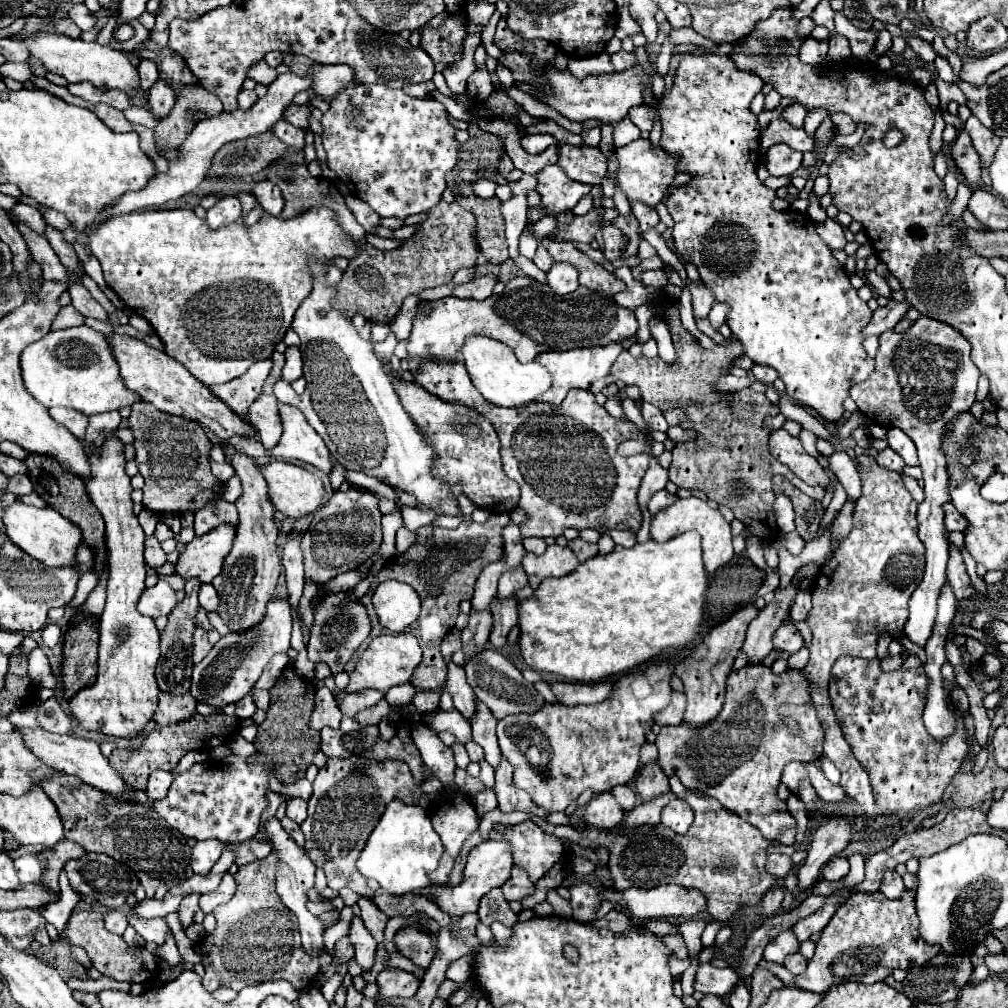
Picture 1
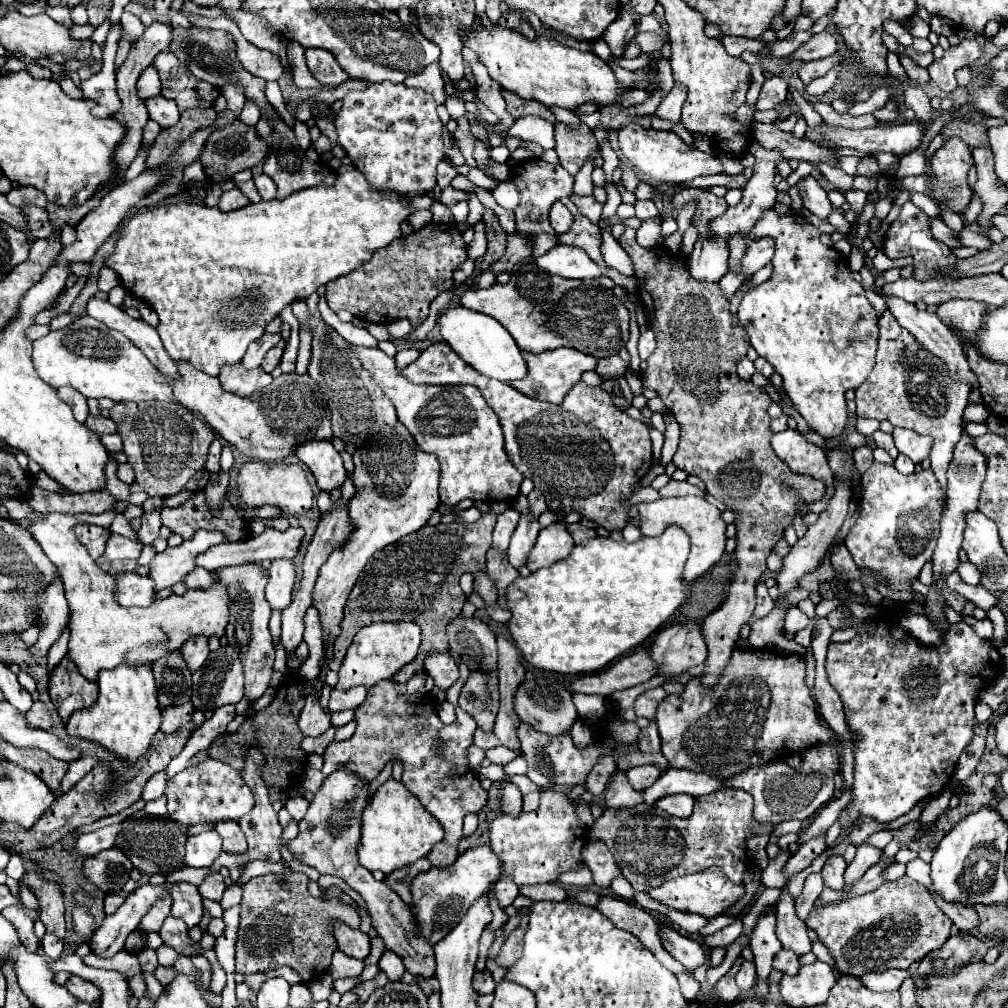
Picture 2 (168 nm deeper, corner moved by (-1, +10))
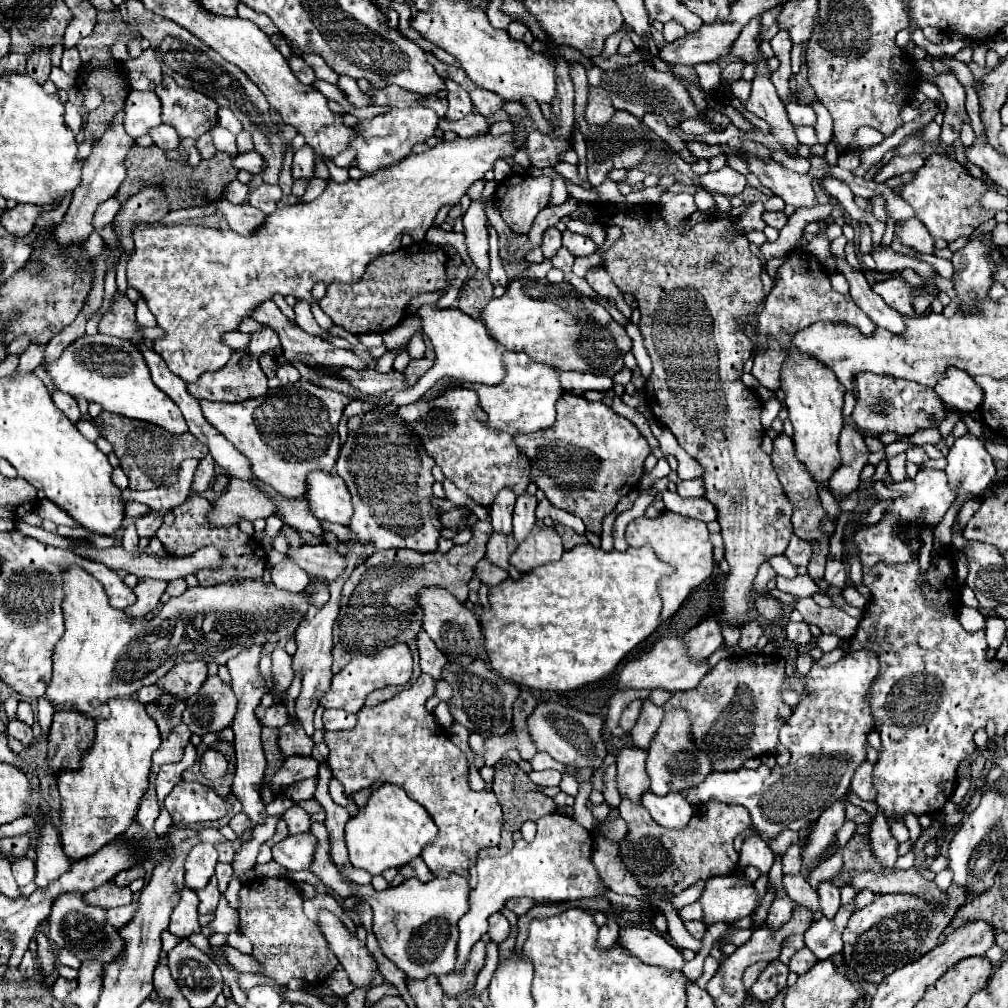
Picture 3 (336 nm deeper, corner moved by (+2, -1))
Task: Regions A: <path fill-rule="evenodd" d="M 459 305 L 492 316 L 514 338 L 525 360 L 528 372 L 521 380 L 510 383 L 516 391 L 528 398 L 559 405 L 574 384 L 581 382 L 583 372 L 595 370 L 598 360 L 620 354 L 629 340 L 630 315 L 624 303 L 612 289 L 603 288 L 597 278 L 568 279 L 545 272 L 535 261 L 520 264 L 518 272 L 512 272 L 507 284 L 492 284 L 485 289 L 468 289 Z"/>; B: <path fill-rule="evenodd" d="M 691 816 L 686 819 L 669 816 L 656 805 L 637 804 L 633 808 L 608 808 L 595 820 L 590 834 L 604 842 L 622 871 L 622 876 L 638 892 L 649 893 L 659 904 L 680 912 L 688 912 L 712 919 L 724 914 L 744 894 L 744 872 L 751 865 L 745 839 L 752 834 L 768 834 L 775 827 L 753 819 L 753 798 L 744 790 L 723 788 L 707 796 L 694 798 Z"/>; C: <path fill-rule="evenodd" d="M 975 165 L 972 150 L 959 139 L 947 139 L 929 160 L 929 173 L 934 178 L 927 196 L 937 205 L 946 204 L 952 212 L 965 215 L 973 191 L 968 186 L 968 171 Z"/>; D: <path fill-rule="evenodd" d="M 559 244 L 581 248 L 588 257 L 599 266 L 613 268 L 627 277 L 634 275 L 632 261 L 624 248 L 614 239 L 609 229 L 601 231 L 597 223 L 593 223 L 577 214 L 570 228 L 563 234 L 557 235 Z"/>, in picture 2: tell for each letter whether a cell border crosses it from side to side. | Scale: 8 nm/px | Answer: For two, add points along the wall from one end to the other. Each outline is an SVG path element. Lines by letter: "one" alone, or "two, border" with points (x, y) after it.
A: two, border (521, 351), (539, 352), (558, 346), (567, 346), (588, 353), (597, 360)
B: two, border (741, 884), (726, 876), (719, 867), (710, 866), (667, 879), (648, 892)
C: one
D: two, border (602, 231), (600, 253), (605, 266)

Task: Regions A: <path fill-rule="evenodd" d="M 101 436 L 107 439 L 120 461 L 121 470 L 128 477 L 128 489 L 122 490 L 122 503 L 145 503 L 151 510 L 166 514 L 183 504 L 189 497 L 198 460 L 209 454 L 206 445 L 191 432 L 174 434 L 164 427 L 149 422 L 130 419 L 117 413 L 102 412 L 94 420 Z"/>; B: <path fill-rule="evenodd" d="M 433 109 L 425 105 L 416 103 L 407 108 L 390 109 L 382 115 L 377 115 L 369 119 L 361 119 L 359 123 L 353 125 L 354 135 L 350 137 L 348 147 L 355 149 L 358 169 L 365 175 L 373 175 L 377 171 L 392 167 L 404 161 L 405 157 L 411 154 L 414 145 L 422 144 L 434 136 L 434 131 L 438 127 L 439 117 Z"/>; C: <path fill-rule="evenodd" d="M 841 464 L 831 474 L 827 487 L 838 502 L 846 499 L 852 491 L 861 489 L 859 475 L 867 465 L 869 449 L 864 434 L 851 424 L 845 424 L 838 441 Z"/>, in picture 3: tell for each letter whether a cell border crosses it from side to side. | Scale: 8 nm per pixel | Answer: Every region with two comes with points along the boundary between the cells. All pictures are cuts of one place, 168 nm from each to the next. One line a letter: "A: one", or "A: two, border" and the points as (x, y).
A: two, border (197, 460), (185, 459), (178, 467), (177, 479), (168, 486), (144, 490), (128, 488)
B: one
C: one

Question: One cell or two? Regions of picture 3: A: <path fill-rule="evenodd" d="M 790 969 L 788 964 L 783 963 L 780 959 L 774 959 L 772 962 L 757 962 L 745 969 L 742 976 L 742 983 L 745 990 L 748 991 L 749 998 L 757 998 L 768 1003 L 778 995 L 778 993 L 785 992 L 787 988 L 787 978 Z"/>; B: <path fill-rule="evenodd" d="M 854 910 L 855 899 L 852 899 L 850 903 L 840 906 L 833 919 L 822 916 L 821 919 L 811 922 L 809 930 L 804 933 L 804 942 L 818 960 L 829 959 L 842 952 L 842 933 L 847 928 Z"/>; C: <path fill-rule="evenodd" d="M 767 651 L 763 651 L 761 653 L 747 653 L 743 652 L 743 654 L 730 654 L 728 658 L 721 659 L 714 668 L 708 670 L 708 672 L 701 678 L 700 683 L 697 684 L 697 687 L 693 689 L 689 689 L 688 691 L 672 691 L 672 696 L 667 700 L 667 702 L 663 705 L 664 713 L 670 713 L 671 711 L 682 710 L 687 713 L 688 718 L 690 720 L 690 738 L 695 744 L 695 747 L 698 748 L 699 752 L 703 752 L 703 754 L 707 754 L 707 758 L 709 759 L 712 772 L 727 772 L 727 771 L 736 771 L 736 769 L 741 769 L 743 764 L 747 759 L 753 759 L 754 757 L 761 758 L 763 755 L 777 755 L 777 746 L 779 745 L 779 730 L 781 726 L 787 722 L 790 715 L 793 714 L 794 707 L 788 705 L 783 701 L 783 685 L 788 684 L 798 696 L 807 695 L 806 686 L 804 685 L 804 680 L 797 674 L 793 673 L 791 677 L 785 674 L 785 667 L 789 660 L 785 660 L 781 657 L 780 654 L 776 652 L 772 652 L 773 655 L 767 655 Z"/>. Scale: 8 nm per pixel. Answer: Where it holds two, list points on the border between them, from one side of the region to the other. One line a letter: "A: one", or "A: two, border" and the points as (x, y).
A: two, border (767, 963), (758, 977), (749, 991)
B: one
C: one

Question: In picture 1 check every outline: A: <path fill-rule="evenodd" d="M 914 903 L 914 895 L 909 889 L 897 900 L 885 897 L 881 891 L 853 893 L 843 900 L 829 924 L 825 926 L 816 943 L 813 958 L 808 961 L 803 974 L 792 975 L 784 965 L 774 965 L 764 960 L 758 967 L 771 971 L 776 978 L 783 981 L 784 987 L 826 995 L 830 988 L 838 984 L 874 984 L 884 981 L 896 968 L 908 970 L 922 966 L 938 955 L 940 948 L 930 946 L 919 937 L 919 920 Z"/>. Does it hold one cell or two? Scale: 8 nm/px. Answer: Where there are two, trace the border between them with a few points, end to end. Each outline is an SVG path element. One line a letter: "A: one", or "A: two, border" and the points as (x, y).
A: one

